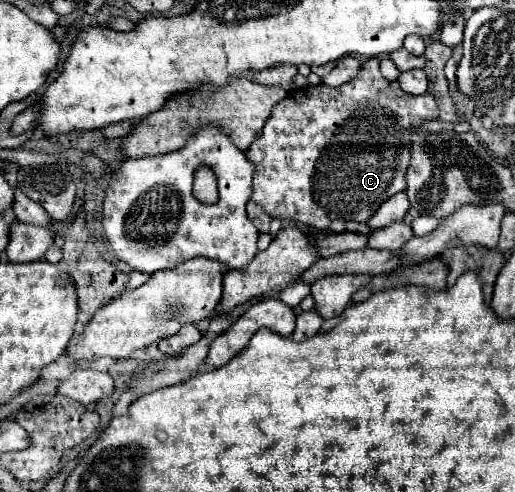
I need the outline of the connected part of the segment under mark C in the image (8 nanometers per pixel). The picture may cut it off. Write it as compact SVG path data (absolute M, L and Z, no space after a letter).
M376 57L364 61L358 69L358 77L340 87L320 83L290 91L288 97L272 109L262 135L248 149L248 159L256 165L254 193L246 207L248 217L260 233L268 233L272 219L302 223L318 231L328 229L334 219L368 223L386 199L406 189L406 171L412 155L410 135L420 123L436 117L436 99L430 93L408 95L400 89L398 81L386 81L380 75Z

